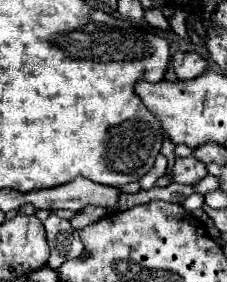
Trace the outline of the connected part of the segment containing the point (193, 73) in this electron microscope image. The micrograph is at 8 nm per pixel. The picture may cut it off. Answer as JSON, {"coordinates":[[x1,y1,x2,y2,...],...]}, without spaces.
{"coordinates":[[176,52,170,60,178,80,192,80,206,70,206,60,196,52]]}

